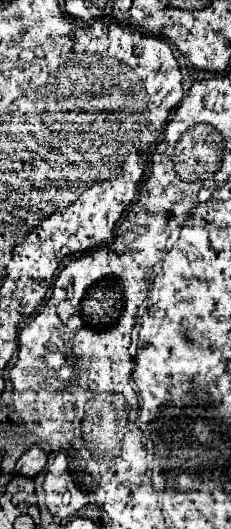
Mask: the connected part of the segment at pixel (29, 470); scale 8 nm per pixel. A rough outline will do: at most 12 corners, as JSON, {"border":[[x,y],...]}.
{"border":[[40,447],[28,449],[16,463],[16,475],[36,477],[46,465]]}

